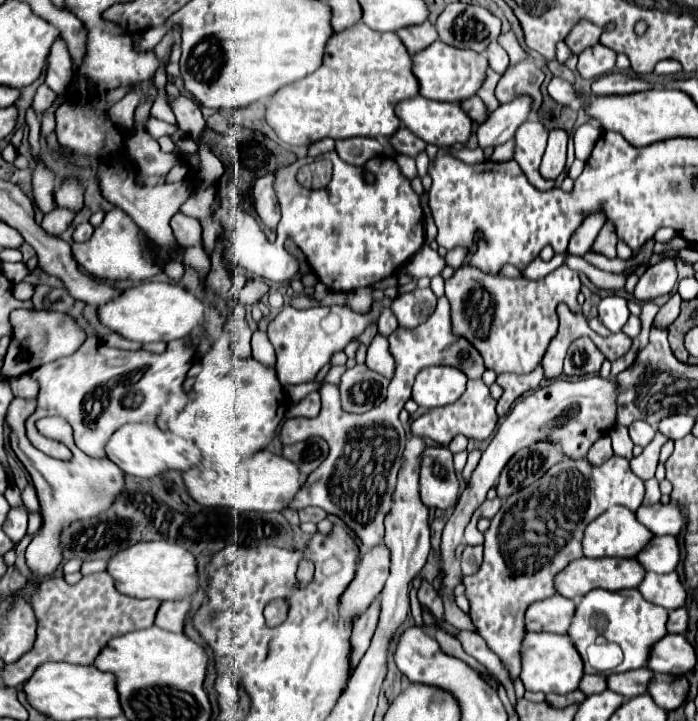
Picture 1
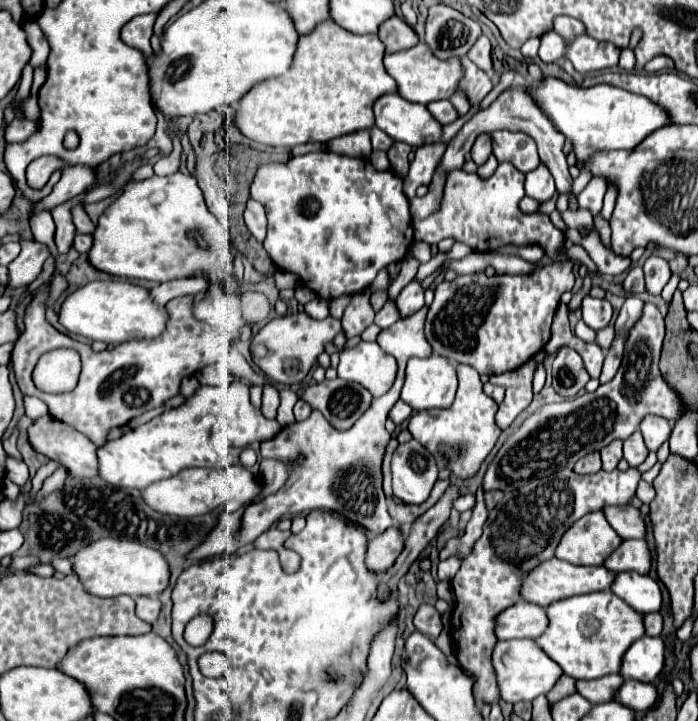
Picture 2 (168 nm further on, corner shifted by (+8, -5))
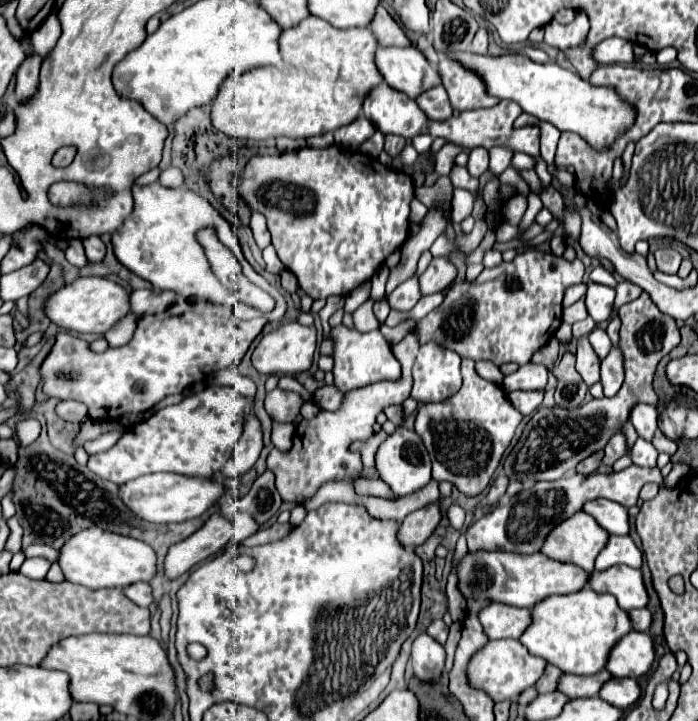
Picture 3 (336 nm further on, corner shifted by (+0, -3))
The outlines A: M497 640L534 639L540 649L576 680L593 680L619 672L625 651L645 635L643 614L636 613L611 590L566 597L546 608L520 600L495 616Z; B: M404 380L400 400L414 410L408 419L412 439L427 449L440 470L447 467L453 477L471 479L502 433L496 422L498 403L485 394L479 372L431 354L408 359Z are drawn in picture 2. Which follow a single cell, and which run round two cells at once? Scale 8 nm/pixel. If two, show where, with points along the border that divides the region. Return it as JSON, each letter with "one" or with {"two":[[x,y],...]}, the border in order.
{"A":{"two":[[545,608],[547,624],[543,632],[534,639]]},"B":{"two":[[456,364],[457,387],[452,403],[446,407],[426,408],[414,412]]}}

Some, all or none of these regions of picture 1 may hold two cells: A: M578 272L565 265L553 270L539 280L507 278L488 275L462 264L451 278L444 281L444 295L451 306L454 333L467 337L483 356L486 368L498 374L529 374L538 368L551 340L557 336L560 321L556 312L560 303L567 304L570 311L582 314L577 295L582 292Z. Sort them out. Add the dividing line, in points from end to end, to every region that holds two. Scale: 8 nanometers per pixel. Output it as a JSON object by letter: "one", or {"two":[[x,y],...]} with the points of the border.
{"A":"one"}

